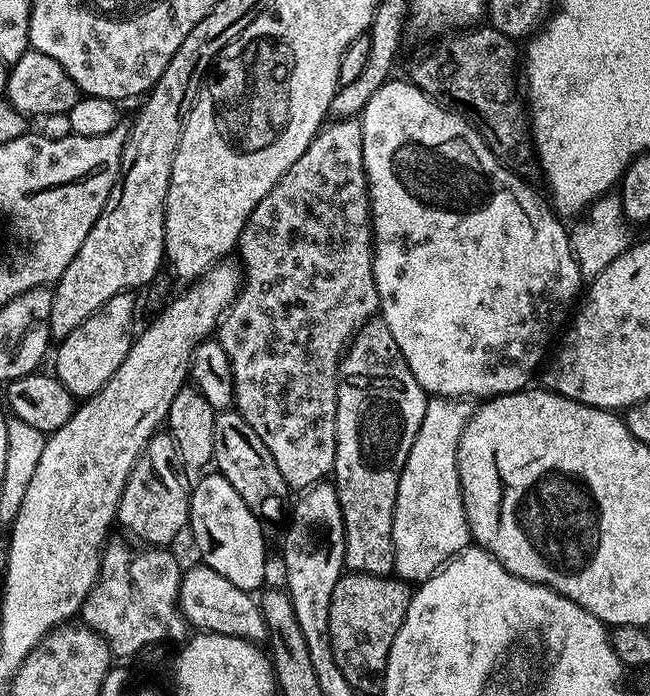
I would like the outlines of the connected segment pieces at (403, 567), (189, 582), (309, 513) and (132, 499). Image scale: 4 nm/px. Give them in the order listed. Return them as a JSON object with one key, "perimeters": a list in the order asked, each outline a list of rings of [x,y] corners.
{"perimeters":[[[[438,396],[429,399],[426,414],[422,418],[422,426],[418,430],[418,438],[414,438],[414,446],[410,446],[410,454],[406,458],[406,466],[398,482],[398,498],[394,506],[394,572],[405,582],[423,582],[439,572],[453,556],[460,555],[470,544],[468,511],[464,508],[464,491],[460,488],[458,474],[458,452],[460,439],[464,434],[474,408],[464,398]]],[[[205,566],[192,568],[189,572],[187,569],[180,578],[180,597],[185,619],[195,629],[217,632],[223,636],[237,636],[253,642],[269,639],[268,624],[264,621],[257,597],[251,591],[239,589],[214,569]]],[[[321,482],[305,491],[304,496],[296,504],[292,512],[292,525],[284,536],[284,572],[288,575],[286,591],[292,597],[294,612],[298,614],[298,624],[302,626],[302,634],[306,634],[306,646],[310,650],[310,662],[317,665],[320,652],[324,657],[331,657],[332,643],[328,633],[328,611],[330,598],[334,594],[334,586],[340,581],[344,567],[344,519],[340,509],[340,499],[336,496],[336,488],[331,483]]],[[[157,434],[128,479],[128,485],[120,499],[122,524],[128,528],[142,530],[152,544],[168,544],[189,523],[189,497],[186,488],[180,485],[182,468],[178,463],[176,444],[171,435]]]]}

